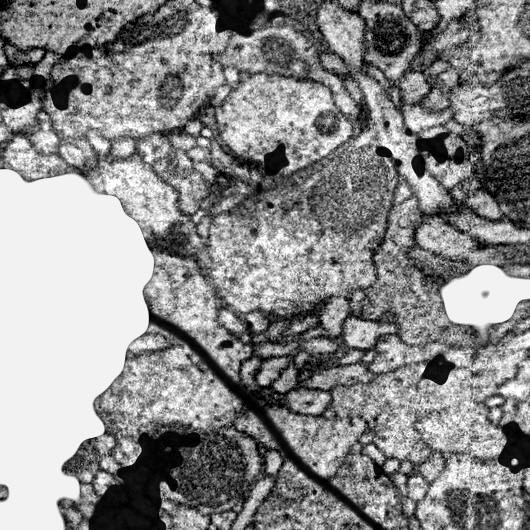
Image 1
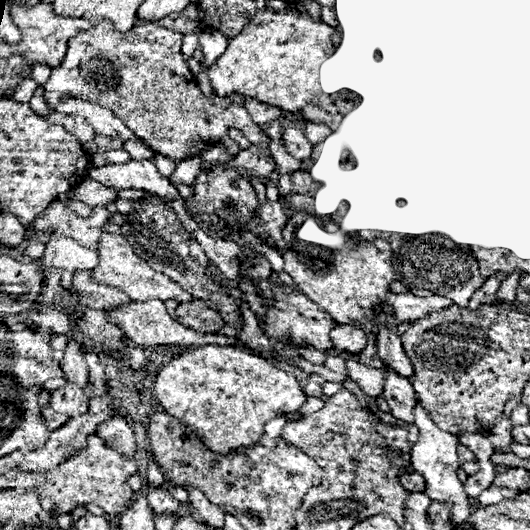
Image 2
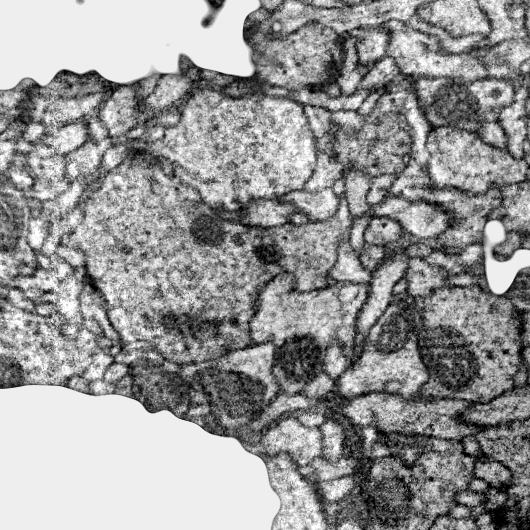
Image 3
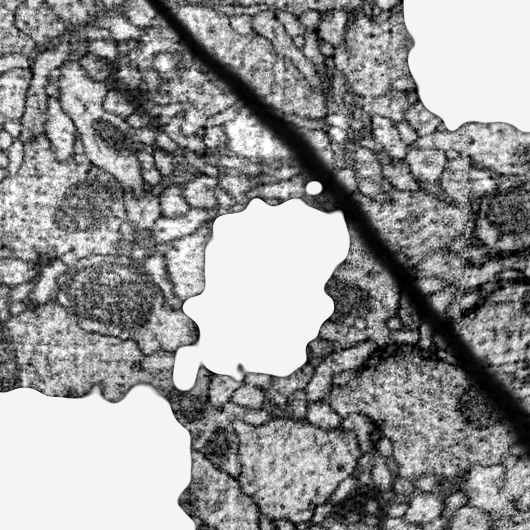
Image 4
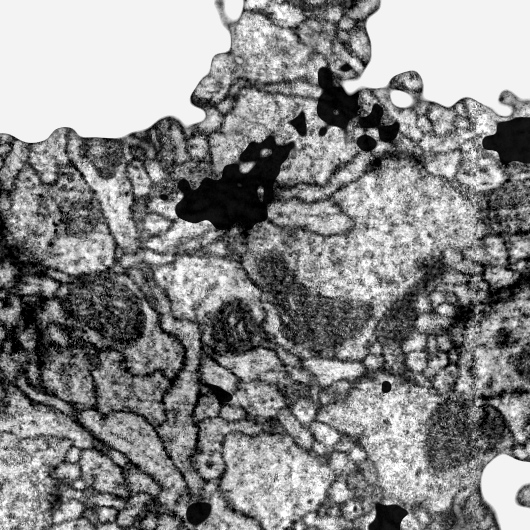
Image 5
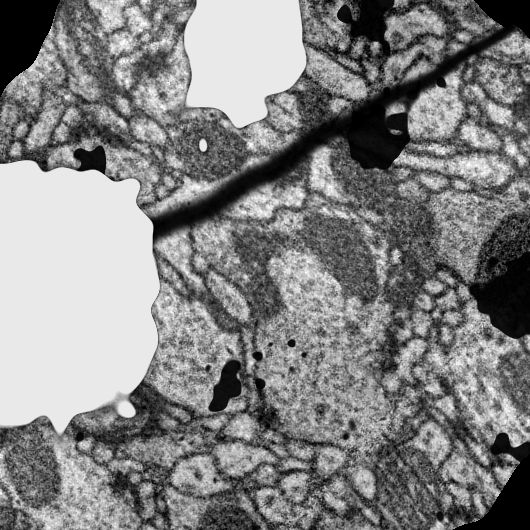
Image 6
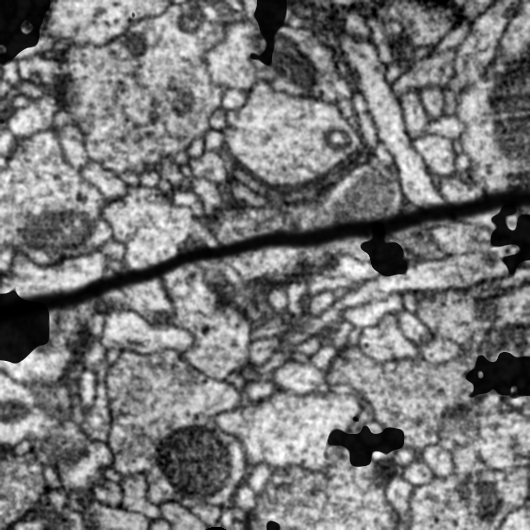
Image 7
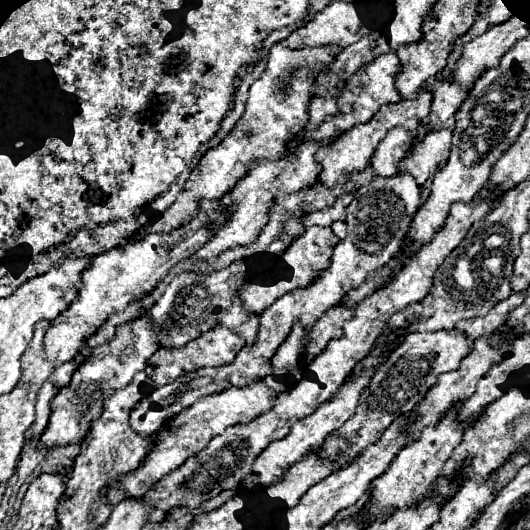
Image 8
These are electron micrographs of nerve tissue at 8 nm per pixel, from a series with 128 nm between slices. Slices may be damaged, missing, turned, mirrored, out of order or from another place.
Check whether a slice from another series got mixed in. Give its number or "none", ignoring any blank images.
8

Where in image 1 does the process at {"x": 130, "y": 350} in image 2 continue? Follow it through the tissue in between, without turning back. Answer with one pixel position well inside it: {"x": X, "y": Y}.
{"x": 428, "y": 310}

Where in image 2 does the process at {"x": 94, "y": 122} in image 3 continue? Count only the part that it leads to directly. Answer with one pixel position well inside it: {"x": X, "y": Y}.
{"x": 115, "y": 431}

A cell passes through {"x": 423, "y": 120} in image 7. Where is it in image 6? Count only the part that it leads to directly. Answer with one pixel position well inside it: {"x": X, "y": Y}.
{"x": 330, "y": 460}

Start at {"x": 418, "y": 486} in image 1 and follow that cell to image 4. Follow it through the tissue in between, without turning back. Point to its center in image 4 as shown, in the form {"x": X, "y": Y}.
{"x": 426, "y": 506}

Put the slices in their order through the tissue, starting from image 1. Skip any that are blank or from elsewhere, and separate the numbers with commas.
1, 7, 2, 4, 5, 6, 3

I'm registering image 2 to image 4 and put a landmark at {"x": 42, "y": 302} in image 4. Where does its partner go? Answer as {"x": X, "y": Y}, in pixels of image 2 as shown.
{"x": 500, "y": 259}

